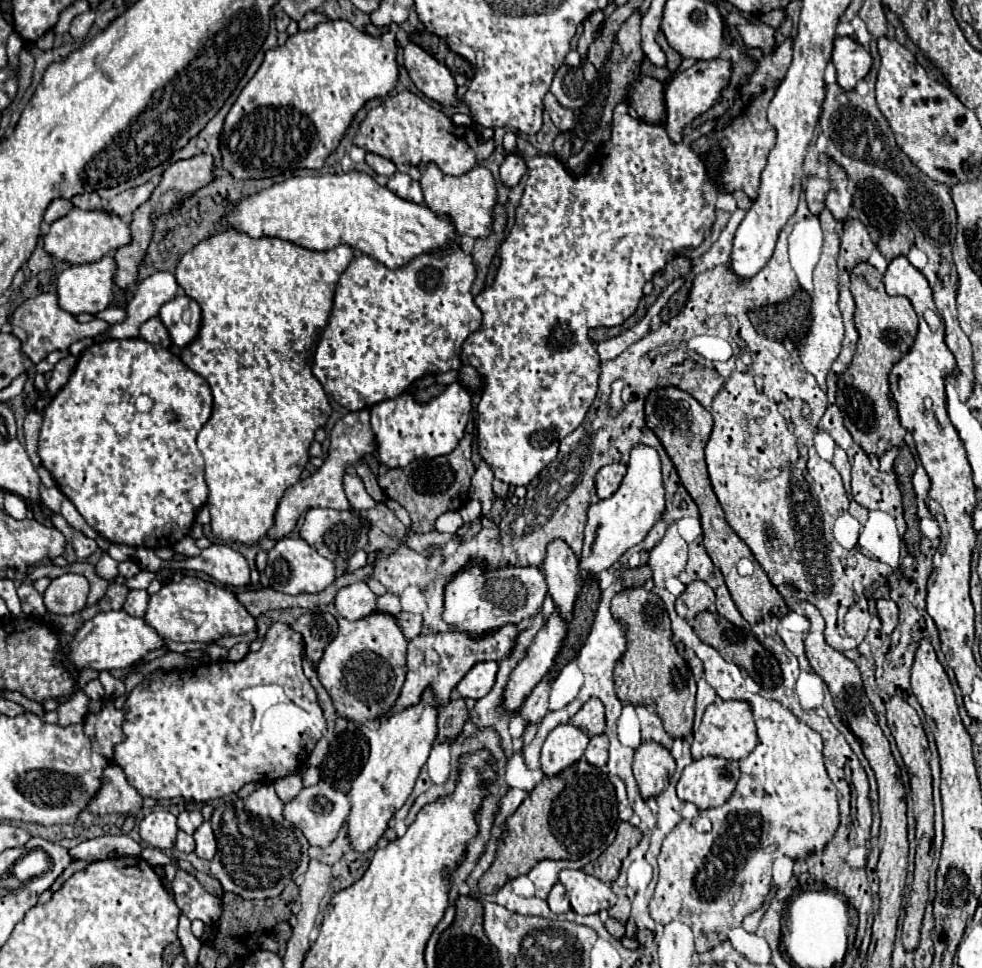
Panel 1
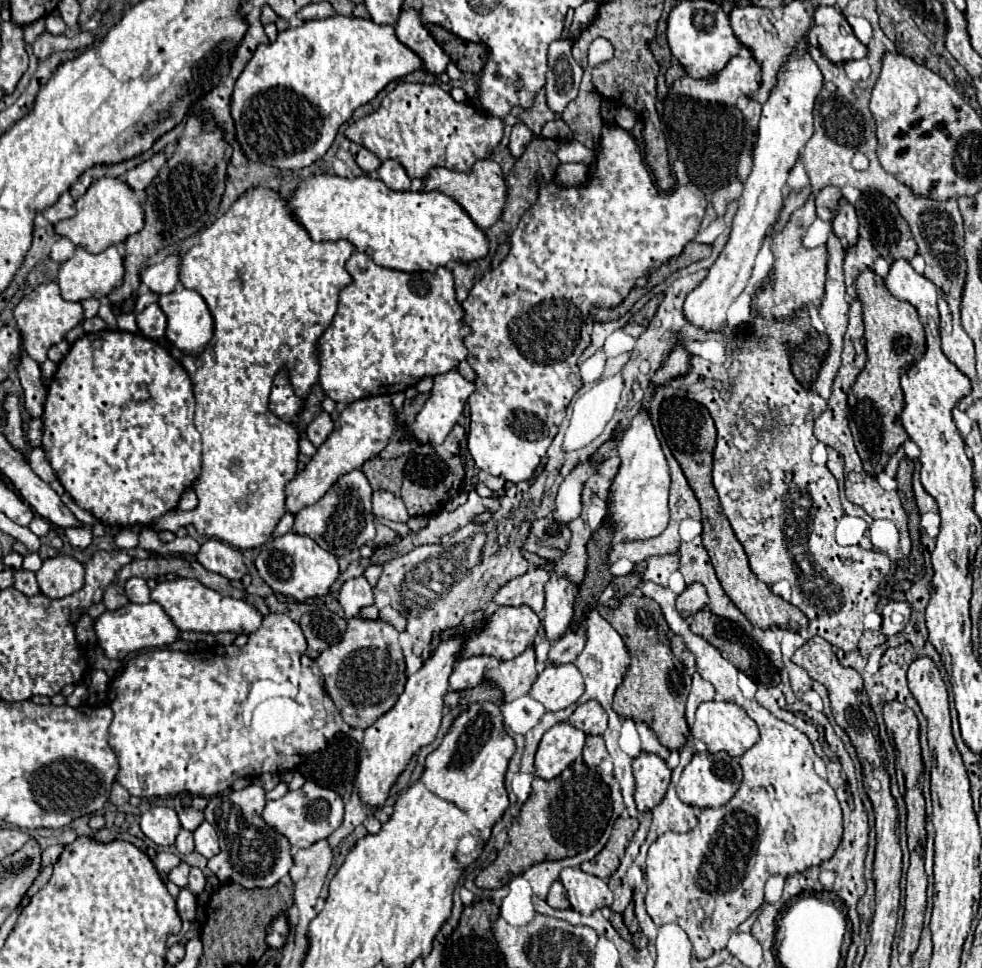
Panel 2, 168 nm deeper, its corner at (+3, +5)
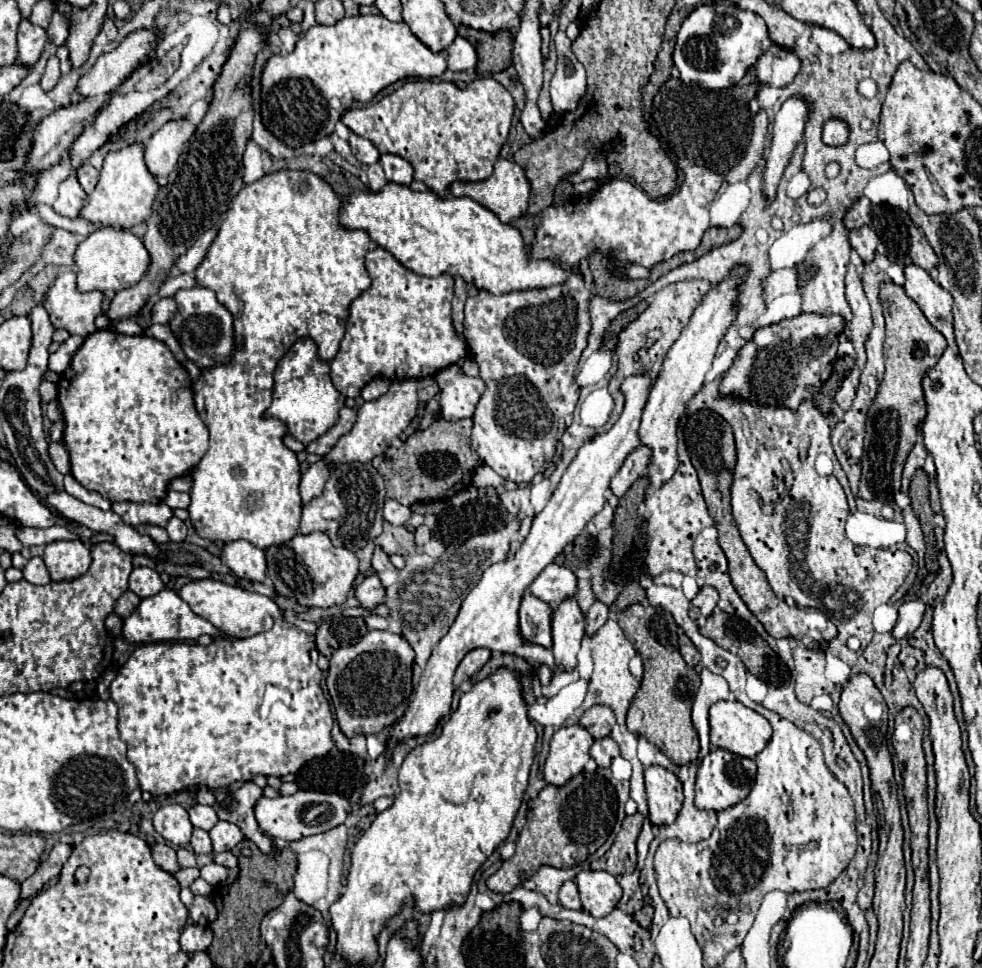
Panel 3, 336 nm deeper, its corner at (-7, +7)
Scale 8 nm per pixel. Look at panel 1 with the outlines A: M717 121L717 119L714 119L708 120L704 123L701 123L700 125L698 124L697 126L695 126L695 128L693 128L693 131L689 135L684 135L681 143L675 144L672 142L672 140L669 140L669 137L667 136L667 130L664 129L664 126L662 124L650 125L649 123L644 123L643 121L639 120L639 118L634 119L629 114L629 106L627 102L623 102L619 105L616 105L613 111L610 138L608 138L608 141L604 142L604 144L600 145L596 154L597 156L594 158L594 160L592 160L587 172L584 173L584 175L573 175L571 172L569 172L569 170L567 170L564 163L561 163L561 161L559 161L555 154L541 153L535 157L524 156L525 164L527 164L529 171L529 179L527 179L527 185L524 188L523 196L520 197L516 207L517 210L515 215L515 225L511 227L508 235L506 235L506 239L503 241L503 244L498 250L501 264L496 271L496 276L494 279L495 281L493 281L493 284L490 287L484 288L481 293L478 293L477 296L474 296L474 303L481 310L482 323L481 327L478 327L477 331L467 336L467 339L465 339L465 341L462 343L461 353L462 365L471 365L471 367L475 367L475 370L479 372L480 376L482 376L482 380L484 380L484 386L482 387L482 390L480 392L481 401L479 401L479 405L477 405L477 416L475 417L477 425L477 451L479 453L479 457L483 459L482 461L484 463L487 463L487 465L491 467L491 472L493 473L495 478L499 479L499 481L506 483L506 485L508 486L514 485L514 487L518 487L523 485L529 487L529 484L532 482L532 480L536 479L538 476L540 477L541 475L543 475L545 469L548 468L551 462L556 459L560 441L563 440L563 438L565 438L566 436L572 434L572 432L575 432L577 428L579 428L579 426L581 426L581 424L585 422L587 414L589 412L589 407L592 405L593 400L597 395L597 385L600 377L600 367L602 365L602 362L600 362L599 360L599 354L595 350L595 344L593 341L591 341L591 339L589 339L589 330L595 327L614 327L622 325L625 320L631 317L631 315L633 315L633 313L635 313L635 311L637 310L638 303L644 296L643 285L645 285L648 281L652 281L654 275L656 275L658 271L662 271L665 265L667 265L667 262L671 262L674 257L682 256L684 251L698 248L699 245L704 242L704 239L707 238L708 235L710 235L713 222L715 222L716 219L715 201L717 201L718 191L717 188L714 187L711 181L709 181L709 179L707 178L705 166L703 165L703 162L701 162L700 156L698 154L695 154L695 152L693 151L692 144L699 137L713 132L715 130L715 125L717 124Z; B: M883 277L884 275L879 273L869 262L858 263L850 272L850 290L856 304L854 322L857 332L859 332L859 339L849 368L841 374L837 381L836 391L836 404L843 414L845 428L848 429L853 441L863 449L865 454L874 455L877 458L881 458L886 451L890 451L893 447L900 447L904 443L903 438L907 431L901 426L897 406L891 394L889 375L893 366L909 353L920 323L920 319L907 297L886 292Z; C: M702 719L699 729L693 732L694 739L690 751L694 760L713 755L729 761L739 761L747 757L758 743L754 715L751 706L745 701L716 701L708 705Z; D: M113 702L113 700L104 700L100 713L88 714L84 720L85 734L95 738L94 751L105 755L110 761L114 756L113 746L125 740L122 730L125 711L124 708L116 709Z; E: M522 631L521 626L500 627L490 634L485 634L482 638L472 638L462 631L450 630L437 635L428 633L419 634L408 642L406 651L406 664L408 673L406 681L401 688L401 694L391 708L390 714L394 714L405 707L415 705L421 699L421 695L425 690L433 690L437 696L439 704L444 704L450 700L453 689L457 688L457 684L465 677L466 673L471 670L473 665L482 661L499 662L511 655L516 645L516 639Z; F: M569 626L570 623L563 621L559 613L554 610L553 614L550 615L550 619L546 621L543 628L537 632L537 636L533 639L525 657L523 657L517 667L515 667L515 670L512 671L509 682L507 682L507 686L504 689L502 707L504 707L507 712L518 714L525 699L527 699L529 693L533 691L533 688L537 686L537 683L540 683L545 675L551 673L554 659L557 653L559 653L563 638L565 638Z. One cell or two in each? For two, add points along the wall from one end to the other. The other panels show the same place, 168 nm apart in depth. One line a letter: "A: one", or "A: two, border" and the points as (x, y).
A: one
B: one
C: one
D: one
E: one
F: one

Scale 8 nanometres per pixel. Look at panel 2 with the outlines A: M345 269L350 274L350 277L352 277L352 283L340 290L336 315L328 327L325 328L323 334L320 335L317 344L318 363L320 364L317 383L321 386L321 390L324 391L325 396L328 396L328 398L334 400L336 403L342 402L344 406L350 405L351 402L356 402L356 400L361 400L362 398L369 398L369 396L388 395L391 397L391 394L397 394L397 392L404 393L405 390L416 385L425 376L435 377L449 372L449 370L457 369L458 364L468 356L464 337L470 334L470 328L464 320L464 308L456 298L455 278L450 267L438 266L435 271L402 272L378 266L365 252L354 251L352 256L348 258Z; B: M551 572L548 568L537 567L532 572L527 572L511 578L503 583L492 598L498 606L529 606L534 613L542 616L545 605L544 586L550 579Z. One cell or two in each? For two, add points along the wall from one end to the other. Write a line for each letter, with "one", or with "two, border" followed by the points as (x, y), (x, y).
A: one
B: one

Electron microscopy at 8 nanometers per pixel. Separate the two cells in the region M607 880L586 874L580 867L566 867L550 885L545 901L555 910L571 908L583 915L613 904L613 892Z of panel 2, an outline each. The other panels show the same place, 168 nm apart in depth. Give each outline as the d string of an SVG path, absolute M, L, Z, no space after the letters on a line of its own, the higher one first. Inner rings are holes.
M580 867L563 868L559 875L572 909L583 915L613 904L613 892L607 880L586 874Z
M560 879L550 885L545 901L549 904L549 906L555 908L555 910L565 910L571 908L566 890L564 889L562 882L560 882Z

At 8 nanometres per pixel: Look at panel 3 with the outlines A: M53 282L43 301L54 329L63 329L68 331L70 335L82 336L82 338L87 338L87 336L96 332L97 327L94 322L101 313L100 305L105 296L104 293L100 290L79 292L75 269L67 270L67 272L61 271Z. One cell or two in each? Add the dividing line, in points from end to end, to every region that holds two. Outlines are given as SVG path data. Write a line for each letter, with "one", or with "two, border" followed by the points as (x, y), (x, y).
A: one

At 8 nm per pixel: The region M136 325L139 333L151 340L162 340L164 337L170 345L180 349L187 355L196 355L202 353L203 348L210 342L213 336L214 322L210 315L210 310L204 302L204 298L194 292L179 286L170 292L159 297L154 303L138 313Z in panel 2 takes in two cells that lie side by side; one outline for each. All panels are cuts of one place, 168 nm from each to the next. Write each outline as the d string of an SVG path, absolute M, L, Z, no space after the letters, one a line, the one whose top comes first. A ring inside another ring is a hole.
M179 286L174 292L159 297L157 304L159 304L167 318L165 338L170 345L180 349L187 355L202 353L203 348L212 339L214 330L213 318L206 302L204 302L204 298L194 290L187 290Z
M157 301L150 303L143 312L138 313L136 325L139 329L138 332L146 338L159 341L165 337L167 318Z

